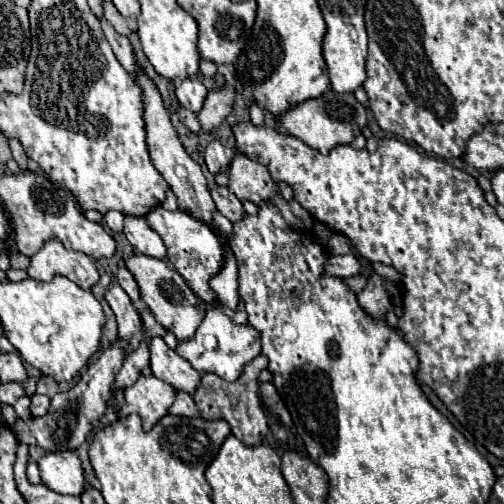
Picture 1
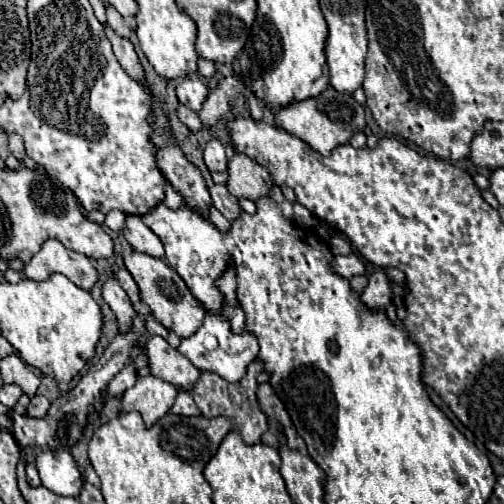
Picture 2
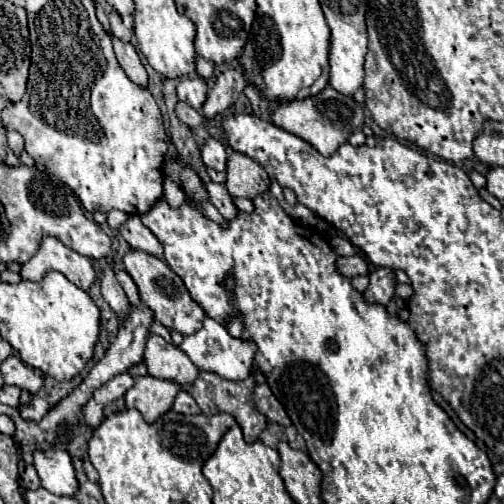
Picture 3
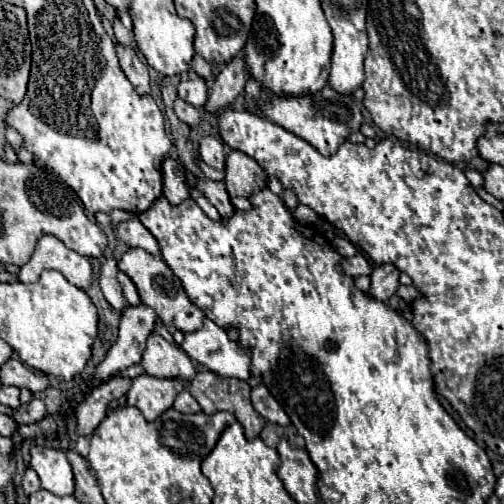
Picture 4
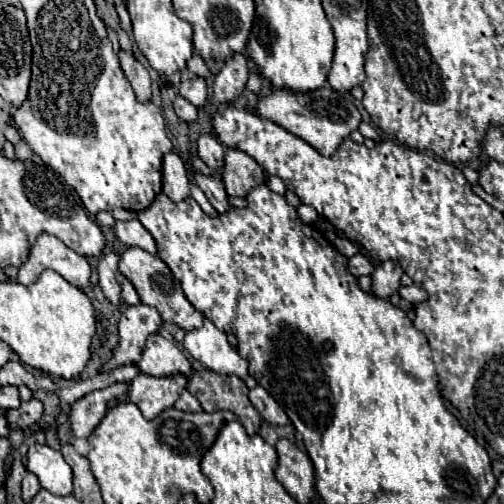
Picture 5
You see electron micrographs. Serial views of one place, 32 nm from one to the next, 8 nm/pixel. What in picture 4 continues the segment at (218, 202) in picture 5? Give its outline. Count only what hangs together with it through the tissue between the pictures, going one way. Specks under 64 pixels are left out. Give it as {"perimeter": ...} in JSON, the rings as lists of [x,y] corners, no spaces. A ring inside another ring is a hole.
{"perimeter":[[[198,180],[198,186],[202,188],[204,196],[216,206],[216,210],[224,216],[230,218],[234,214],[234,206],[230,204],[230,196],[224,188],[224,182],[212,182],[212,180]]]}

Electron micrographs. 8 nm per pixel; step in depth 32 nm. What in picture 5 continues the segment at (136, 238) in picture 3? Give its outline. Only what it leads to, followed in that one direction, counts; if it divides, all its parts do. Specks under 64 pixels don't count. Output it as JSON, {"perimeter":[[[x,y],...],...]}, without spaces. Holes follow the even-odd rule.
{"perimeter":[[[138,220],[116,222],[114,232],[120,238],[120,242],[126,244],[126,246],[138,246],[138,248],[150,252],[150,254],[156,254],[156,250],[158,250],[152,234]]]}

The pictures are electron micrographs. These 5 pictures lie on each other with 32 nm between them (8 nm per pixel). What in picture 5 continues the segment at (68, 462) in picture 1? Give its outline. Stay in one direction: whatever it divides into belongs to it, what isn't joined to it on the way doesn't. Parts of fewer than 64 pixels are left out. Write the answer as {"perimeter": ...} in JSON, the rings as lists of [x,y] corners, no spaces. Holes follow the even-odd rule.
{"perimeter":[[[32,444],[28,450],[26,468],[40,478],[44,490],[58,496],[72,494],[72,470],[66,464],[62,452],[52,450],[50,446]]]}

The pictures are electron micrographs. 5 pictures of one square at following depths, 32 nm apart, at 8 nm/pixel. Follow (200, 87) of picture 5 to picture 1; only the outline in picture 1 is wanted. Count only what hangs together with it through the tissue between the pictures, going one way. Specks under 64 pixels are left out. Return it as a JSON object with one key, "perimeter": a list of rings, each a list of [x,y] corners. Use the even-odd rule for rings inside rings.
{"perimeter":[[[182,80],[182,82],[176,84],[176,98],[178,98],[178,102],[184,108],[196,112],[196,114],[202,110],[206,94],[208,94],[208,90],[198,80]]]}

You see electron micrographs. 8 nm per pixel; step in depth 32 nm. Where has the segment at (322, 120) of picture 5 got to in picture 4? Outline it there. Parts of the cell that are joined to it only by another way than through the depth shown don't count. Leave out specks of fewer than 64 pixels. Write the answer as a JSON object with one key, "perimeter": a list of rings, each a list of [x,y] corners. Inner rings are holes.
{"perimeter":[[[324,86],[316,94],[308,96],[272,96],[270,102],[262,108],[266,118],[284,130],[296,134],[298,138],[312,144],[322,156],[332,156],[336,148],[348,140],[348,136],[362,126],[362,110],[356,106],[352,96],[338,94],[334,88]]]}

